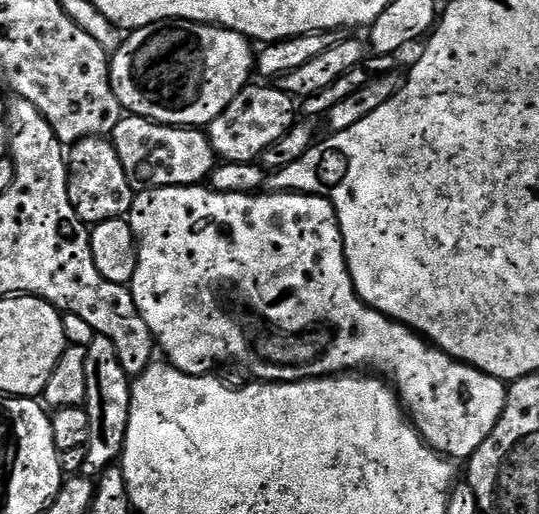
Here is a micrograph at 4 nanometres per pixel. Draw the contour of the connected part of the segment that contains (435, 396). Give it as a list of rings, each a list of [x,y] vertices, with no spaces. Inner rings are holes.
[[[205,184],[169,185],[163,189],[142,189],[134,198],[128,214],[128,220],[134,237],[138,241],[138,266],[136,275],[130,280],[129,290],[134,297],[136,307],[148,323],[148,331],[156,342],[157,348],[166,352],[165,360],[179,371],[190,377],[204,377],[215,372],[214,361],[235,361],[242,369],[251,373],[251,378],[259,382],[268,381],[307,381],[309,377],[332,377],[345,374],[347,371],[369,371],[374,375],[392,379],[392,384],[402,399],[402,407],[406,410],[409,420],[418,433],[441,453],[451,459],[469,459],[492,435],[492,427],[500,419],[506,402],[507,382],[496,379],[476,367],[466,365],[463,361],[455,361],[443,349],[430,344],[421,333],[415,333],[407,325],[401,325],[390,317],[376,311],[371,305],[365,305],[352,283],[352,275],[346,266],[346,252],[342,242],[342,228],[338,222],[336,211],[327,197],[311,197],[308,193],[276,193],[259,191],[253,195],[248,193],[218,193]]]

